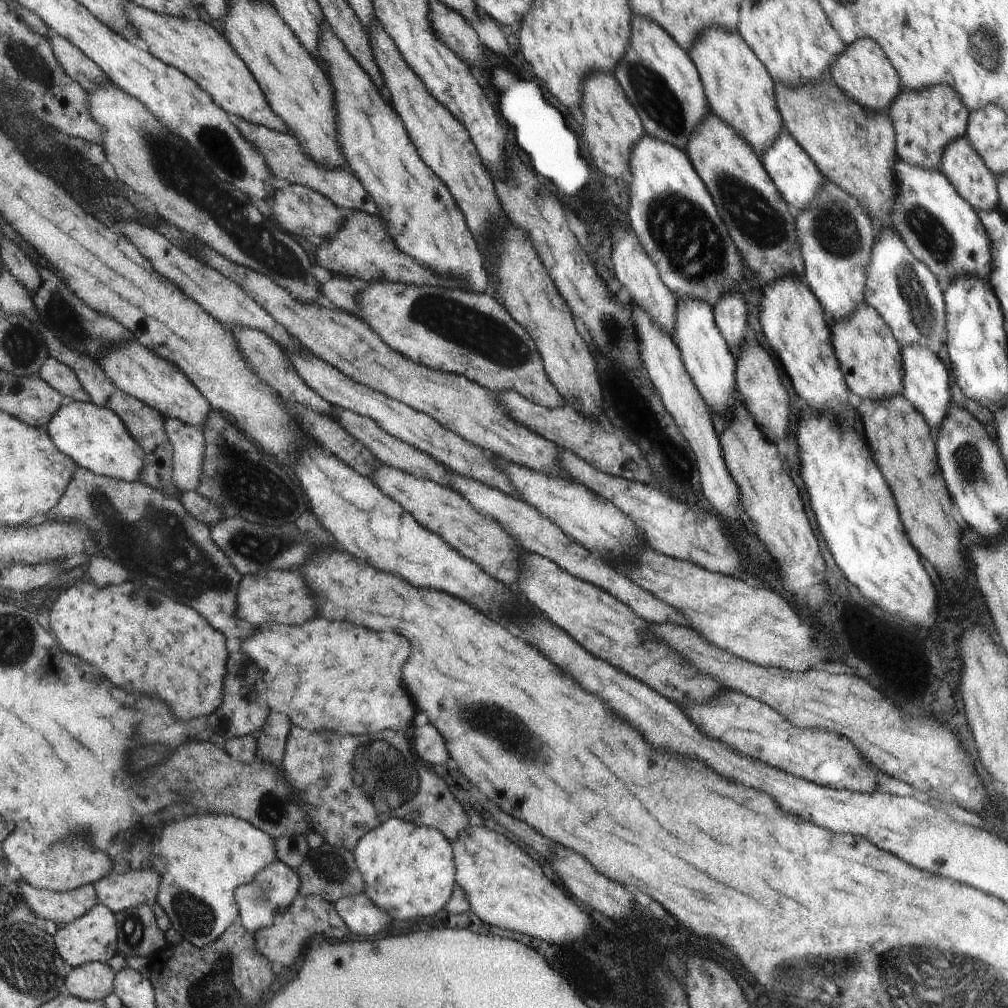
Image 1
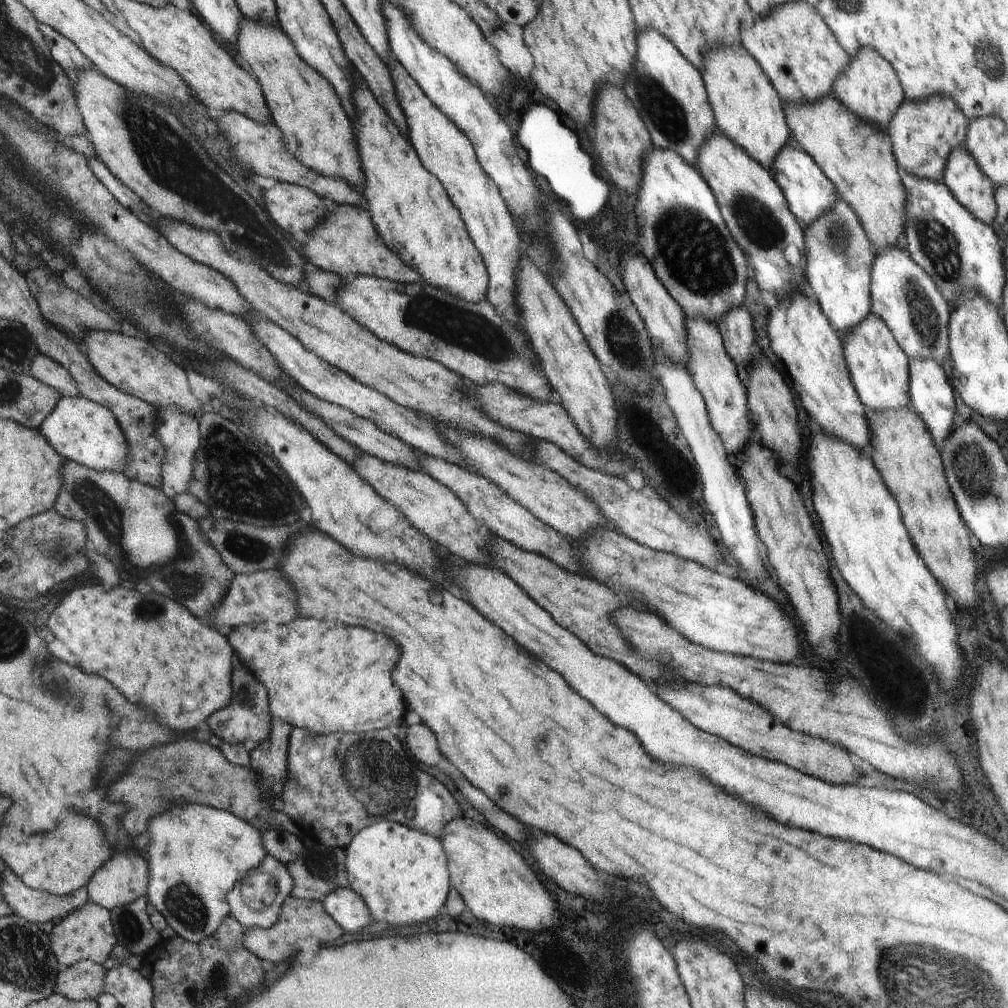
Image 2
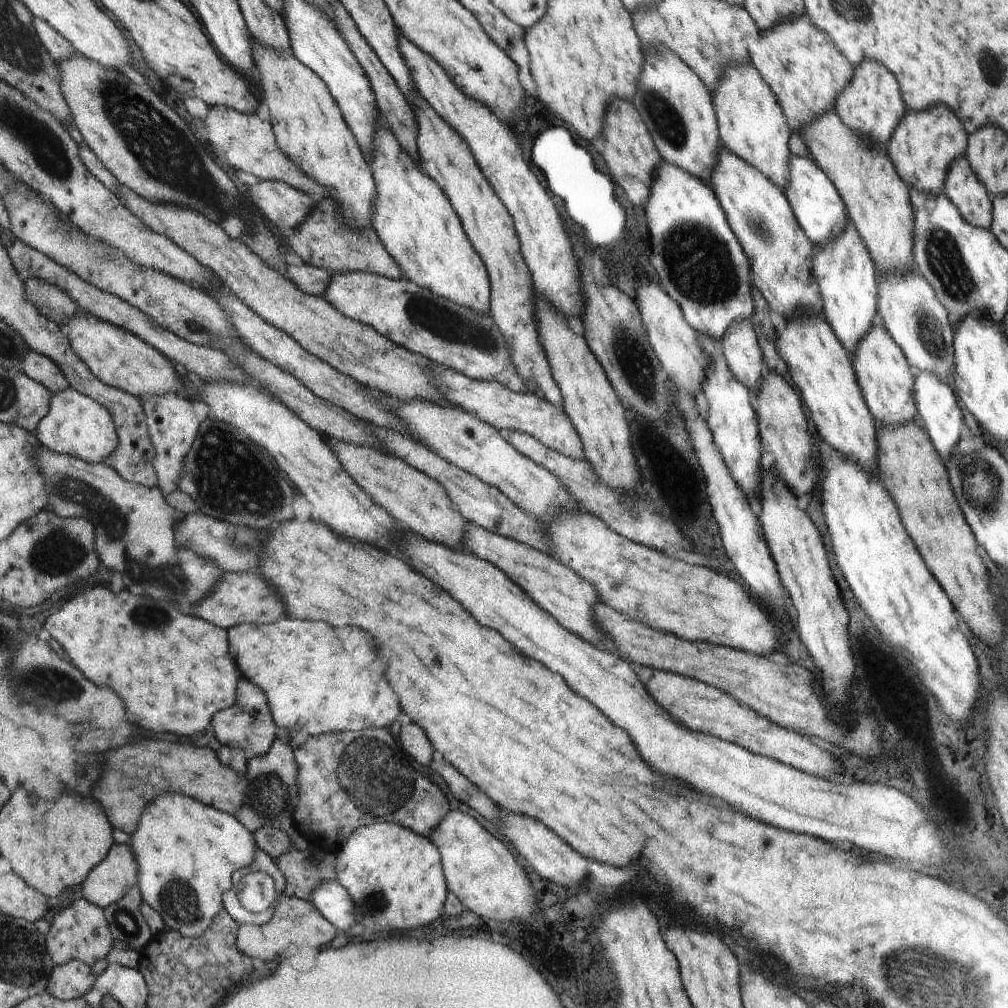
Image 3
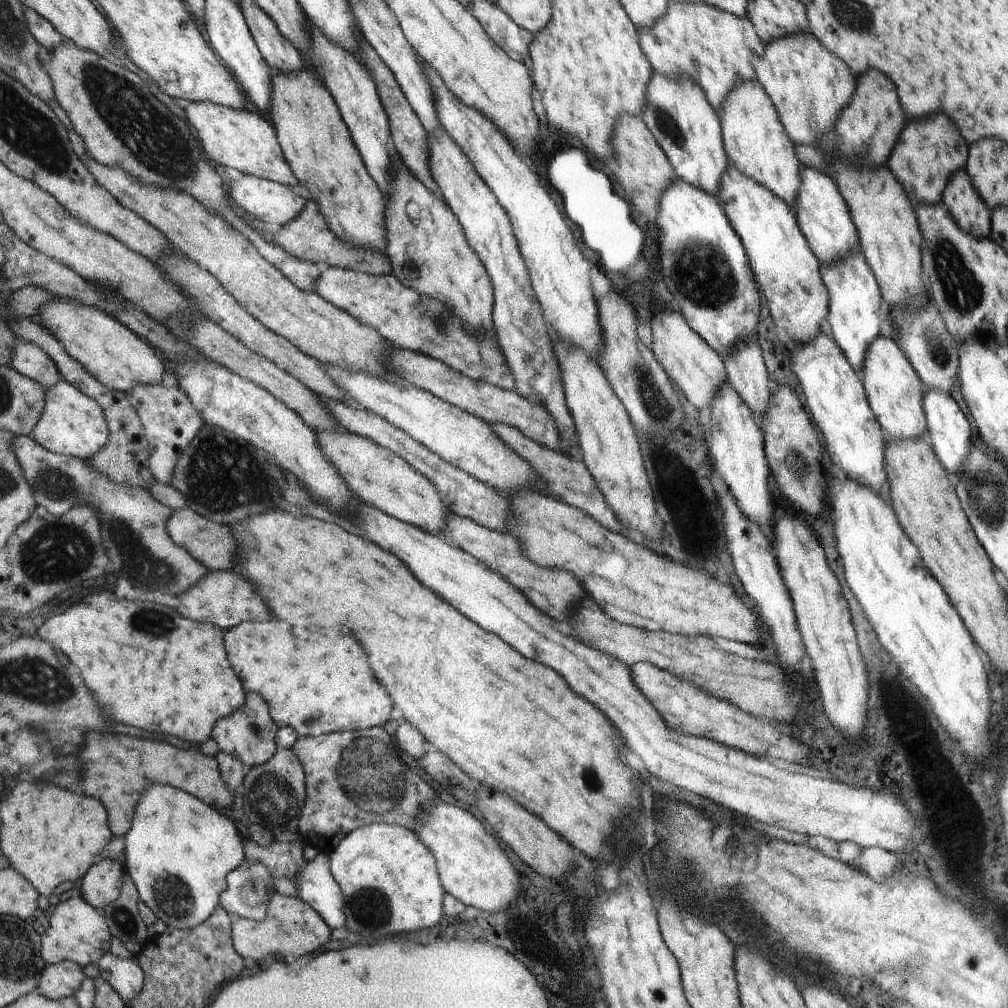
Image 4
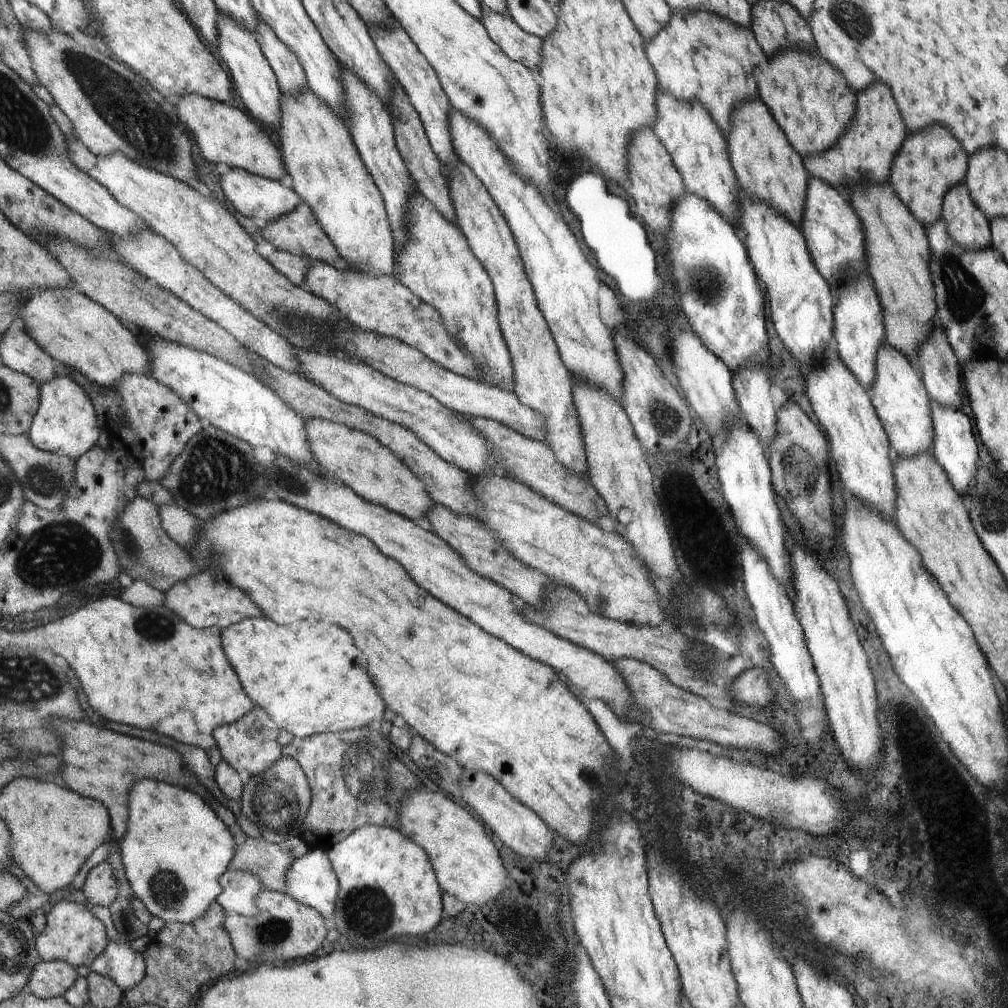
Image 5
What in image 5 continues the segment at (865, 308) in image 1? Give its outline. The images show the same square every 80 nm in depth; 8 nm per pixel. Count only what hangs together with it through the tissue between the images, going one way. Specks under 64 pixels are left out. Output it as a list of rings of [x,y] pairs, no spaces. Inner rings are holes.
[[[886,341],[880,346],[875,358],[875,379],[872,381],[869,393],[875,411],[890,437],[890,456],[893,460],[930,452],[935,436],[931,419],[930,394],[923,383],[922,375],[908,356]]]

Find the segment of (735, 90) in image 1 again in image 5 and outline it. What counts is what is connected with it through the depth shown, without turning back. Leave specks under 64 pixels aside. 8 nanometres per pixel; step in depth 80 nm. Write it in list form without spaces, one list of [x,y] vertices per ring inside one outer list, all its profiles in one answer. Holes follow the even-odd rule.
[[[759,96],[738,103],[736,112],[732,112],[732,126],[727,130],[726,141],[739,186],[749,195],[756,195],[774,205],[794,224],[800,225],[810,174],[806,162],[796,152],[771,110]]]

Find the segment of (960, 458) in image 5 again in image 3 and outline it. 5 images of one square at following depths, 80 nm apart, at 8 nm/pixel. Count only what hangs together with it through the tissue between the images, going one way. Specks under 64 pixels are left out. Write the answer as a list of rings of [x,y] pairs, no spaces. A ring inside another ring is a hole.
[[[924,371],[915,375],[915,411],[917,418],[926,428],[928,436],[933,440],[935,448],[939,450],[940,456],[946,459],[950,456],[952,448],[960,440],[962,434],[962,410],[958,406],[958,400],[954,392],[940,380],[936,373]]]

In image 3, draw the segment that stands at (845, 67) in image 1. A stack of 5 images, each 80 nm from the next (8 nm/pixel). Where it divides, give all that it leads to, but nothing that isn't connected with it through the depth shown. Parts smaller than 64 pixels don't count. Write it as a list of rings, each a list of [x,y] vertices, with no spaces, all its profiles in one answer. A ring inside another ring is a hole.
[[[866,59],[855,66],[851,82],[843,88],[843,91],[840,91],[838,99],[835,100],[834,109],[848,128],[854,129],[859,135],[867,138],[868,144],[871,143],[877,149],[886,150],[887,142],[904,116],[906,106],[902,102],[900,88],[894,74],[880,62]]]

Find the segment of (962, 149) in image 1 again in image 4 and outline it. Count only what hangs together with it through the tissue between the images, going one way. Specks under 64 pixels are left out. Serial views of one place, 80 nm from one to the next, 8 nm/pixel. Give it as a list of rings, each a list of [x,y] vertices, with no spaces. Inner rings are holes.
[[[965,168],[952,176],[943,192],[943,203],[963,231],[975,237],[989,236],[991,211],[974,188]]]

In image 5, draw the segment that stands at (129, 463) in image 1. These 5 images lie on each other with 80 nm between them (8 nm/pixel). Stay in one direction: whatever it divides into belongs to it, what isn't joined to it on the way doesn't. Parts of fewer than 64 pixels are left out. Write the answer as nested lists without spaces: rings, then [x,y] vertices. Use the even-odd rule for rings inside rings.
[[[66,375],[56,376],[50,383],[39,385],[40,403],[31,430],[30,440],[40,449],[66,455],[73,460],[86,455],[92,447],[101,441],[101,429],[98,423],[98,411],[84,388],[76,380]]]

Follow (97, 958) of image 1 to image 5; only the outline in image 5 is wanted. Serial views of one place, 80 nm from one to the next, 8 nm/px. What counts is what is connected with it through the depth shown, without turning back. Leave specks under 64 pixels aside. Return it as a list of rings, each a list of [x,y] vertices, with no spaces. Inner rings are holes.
[[[61,901],[46,915],[45,928],[36,937],[35,946],[41,961],[62,961],[76,967],[92,968],[95,960],[103,955],[104,948],[108,947],[108,942],[104,924],[86,906]]]

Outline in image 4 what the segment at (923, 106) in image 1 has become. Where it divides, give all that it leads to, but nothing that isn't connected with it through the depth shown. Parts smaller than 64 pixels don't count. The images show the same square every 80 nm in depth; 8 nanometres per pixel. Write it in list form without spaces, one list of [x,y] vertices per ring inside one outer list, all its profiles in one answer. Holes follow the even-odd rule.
[[[944,113],[908,124],[904,140],[899,140],[895,147],[896,156],[892,156],[892,160],[886,160],[886,166],[895,173],[913,205],[942,203],[947,184],[956,171],[964,170],[969,151],[969,145],[965,138],[960,136],[955,121]]]

